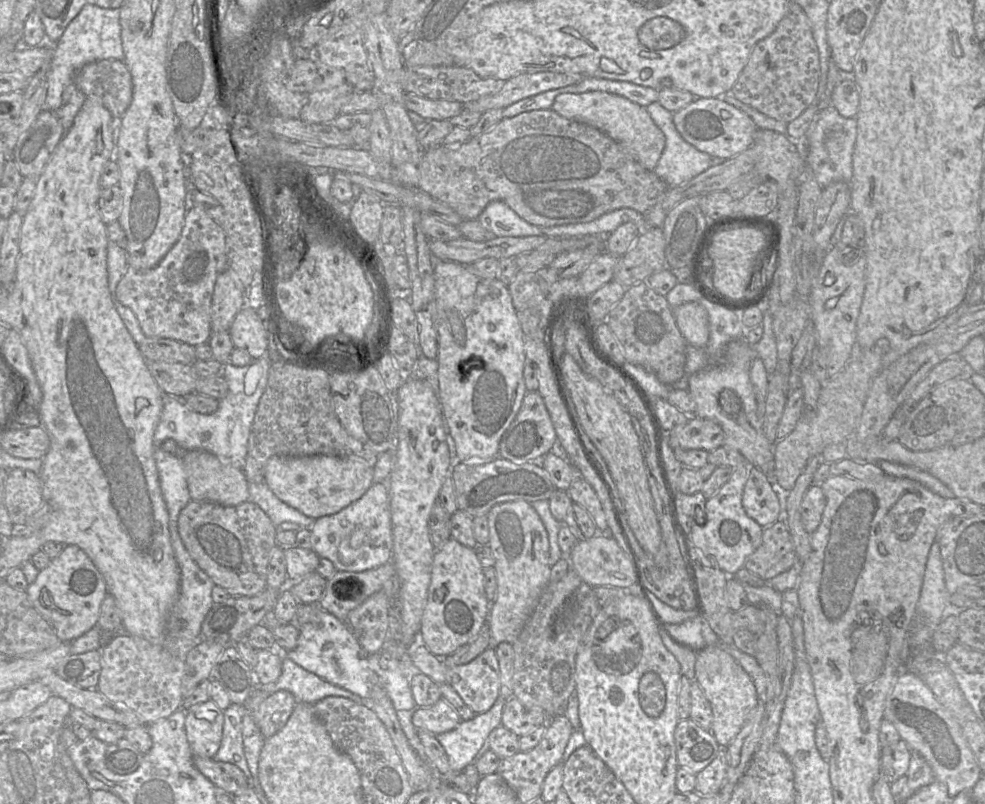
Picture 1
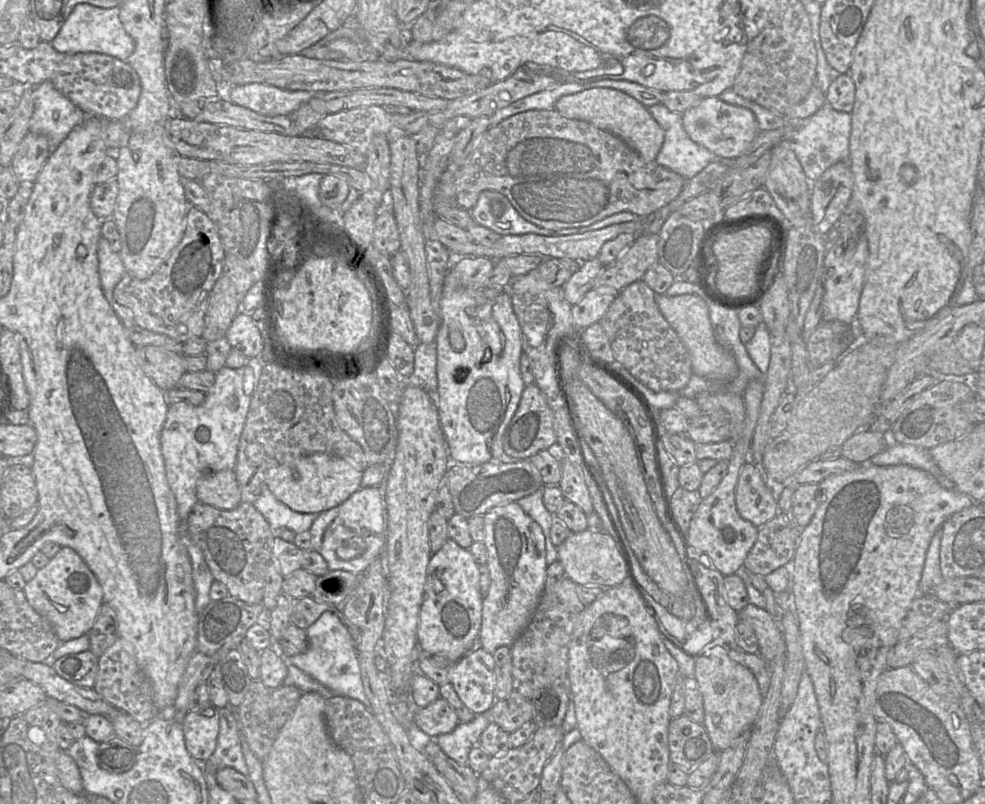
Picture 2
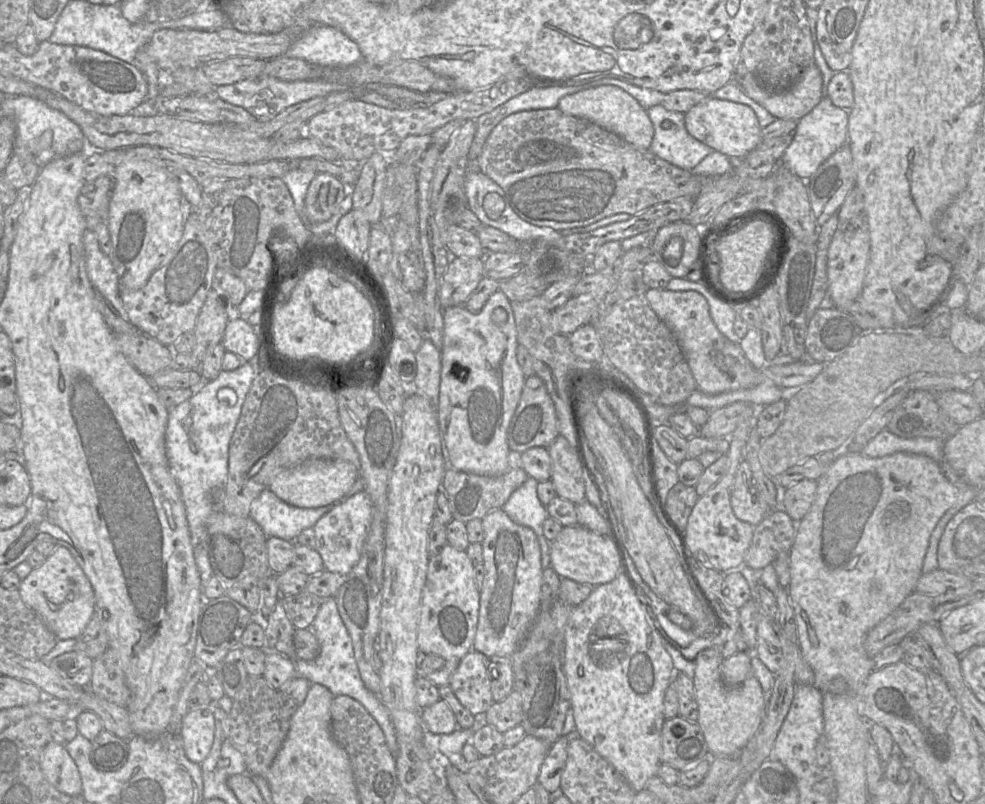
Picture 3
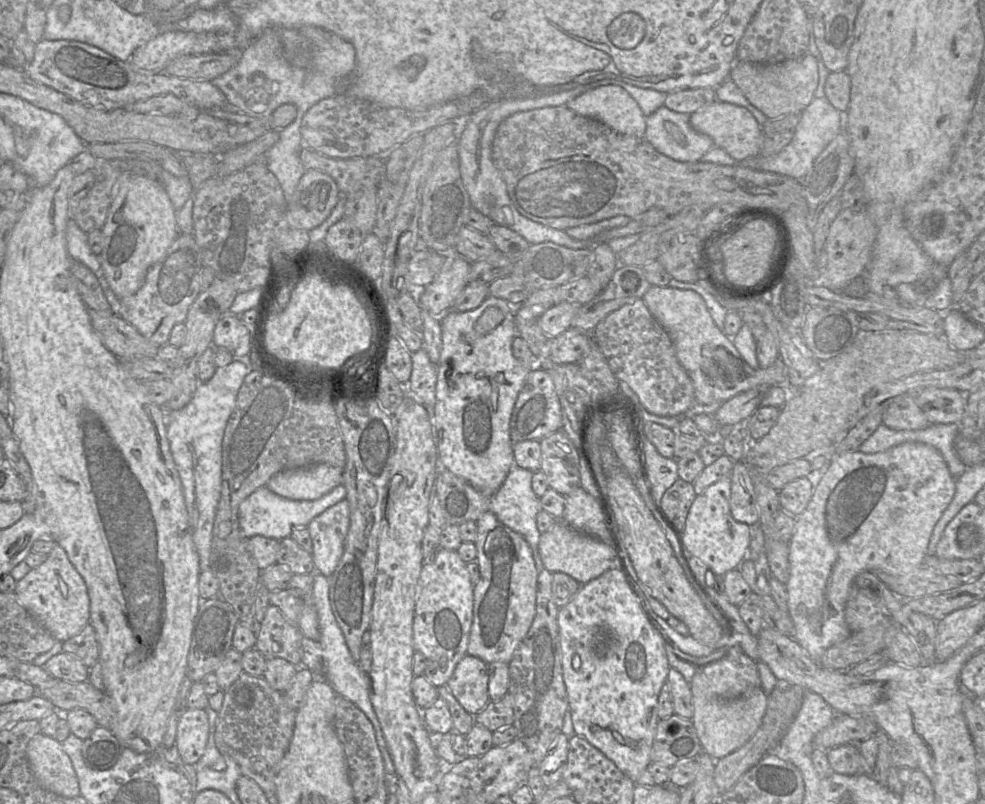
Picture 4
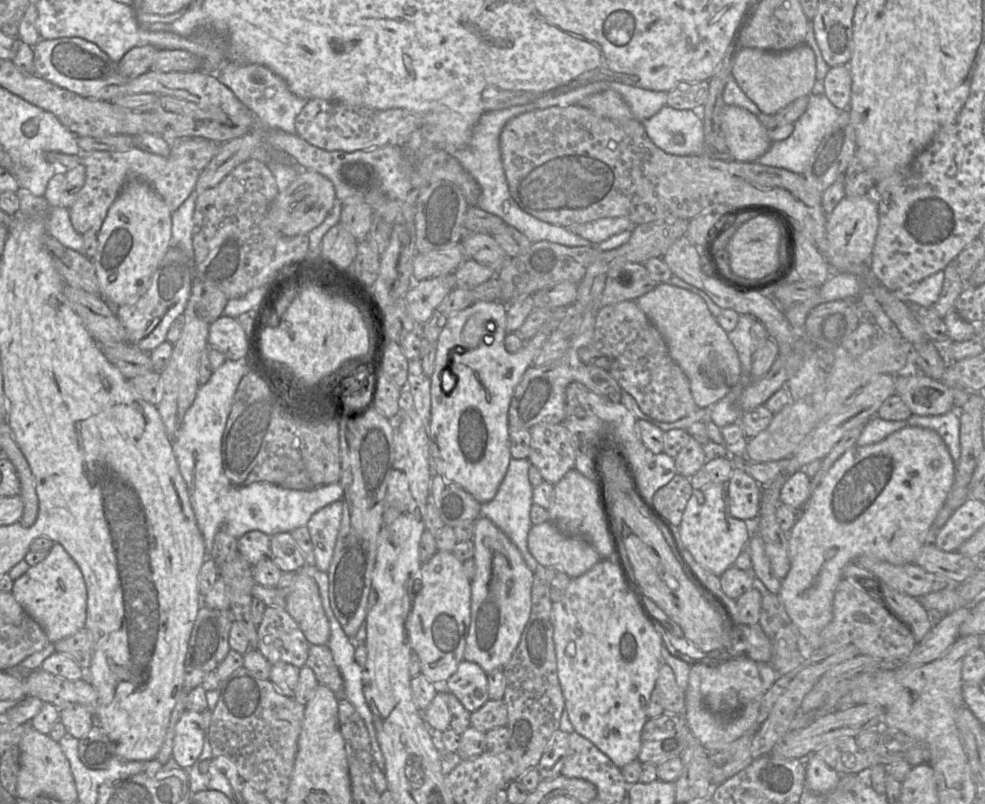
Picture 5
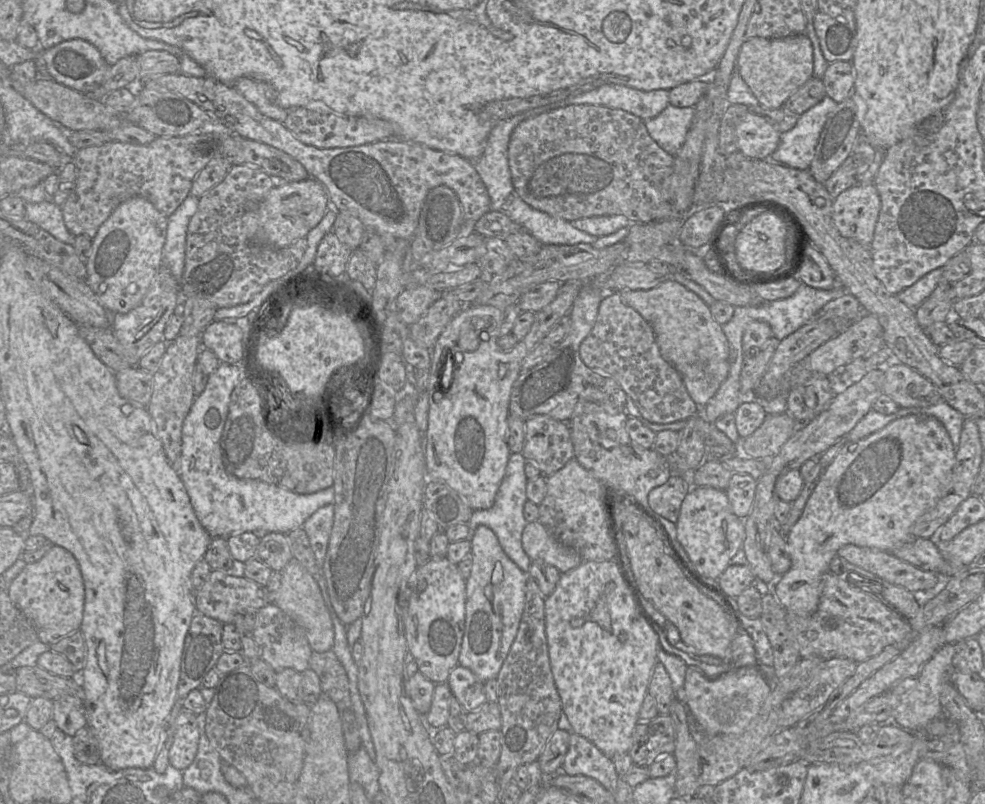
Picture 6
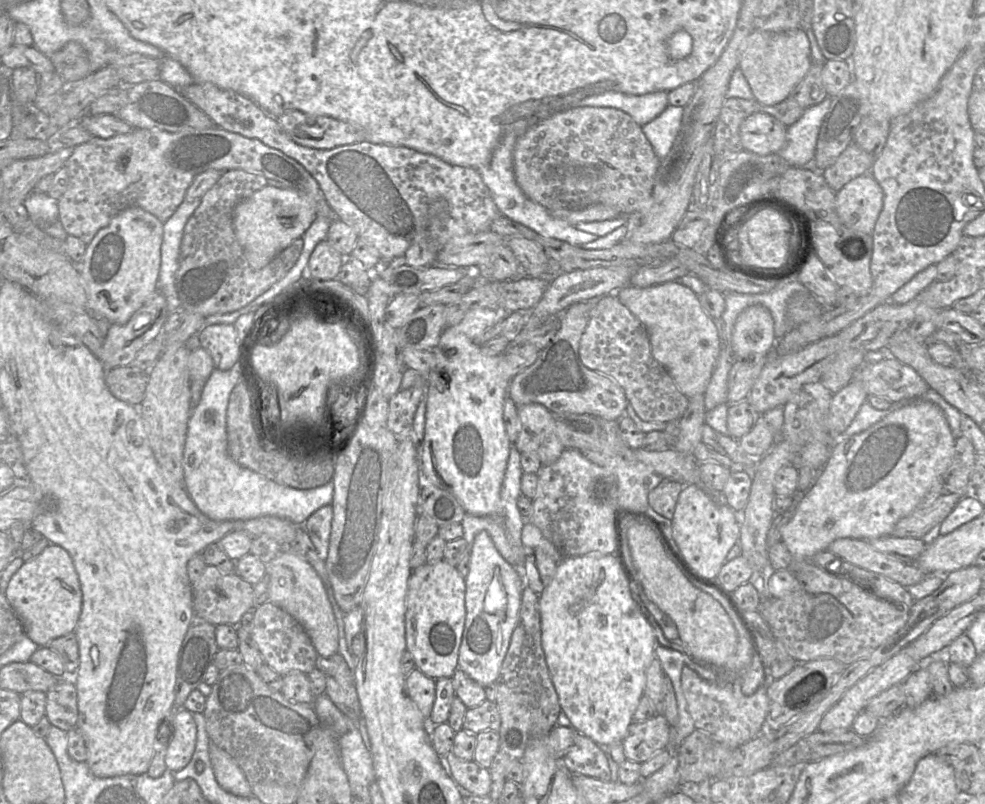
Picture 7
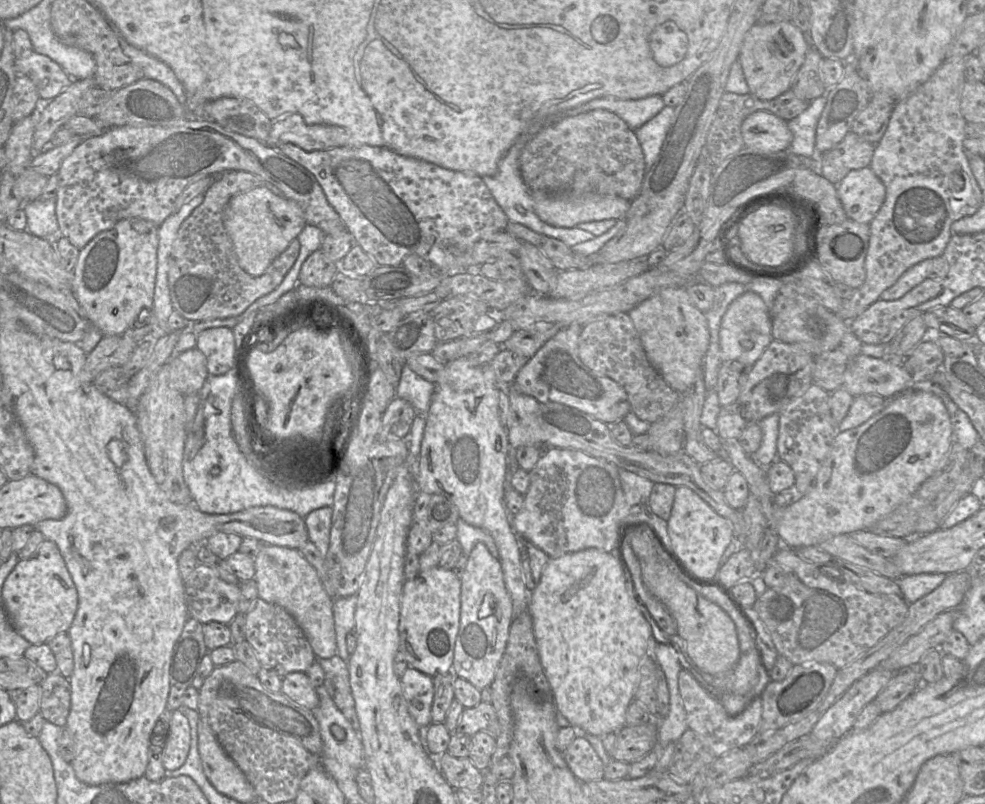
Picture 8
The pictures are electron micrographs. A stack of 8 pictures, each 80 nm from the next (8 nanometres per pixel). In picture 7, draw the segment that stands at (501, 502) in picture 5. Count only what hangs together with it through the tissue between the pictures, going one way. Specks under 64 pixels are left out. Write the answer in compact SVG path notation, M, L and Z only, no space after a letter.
M513 445L511 447L507 467L504 474L500 490L500 499L502 502L502 513L498 516L476 516L472 514L465 514L461 521L463 527L463 536L468 543L468 550L470 553L471 545L473 544L474 538L480 531L487 531L491 536L492 541L499 551L501 556L513 565L519 574L524 577L525 584L525 567L524 560L526 557L526 547L523 545L521 540L522 528L524 526L523 518L521 517L517 508L517 500L521 493L521 477L523 471L520 465L520 452Z

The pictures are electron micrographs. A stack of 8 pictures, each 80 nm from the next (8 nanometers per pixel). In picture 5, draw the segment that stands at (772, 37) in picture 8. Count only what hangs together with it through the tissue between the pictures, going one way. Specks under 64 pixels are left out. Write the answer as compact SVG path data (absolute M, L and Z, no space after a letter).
M806 43L781 53L741 48L733 64L731 76L762 113L776 115L797 98L812 94L816 80L816 58L814 51Z

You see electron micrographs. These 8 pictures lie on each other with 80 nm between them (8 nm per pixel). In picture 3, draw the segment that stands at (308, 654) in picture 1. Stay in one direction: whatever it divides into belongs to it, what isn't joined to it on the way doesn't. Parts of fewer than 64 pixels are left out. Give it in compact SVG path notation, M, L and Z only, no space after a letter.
M331 596L322 599L318 613L312 623L311 630L318 640L320 653L313 660L295 658L294 665L297 674L307 678L311 683L325 686L334 696L347 695L358 700L382 729L387 746L396 758L399 747L390 713L381 702L379 696L370 691L361 679L354 656L352 640L338 612L335 597Z

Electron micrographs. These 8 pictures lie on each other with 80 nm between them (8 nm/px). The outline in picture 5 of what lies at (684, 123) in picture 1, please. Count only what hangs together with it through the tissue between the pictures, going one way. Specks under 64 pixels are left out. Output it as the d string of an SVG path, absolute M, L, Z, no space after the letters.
M723 106L721 131L730 157L737 162L755 162L772 144L758 117L739 106Z

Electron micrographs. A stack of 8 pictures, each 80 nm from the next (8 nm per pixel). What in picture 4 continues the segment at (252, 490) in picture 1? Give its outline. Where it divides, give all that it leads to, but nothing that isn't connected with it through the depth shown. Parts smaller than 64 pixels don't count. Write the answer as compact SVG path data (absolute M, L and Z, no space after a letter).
M340 484L317 500L290 500L270 491L266 485L259 487L250 494L239 507L239 527L245 538L260 535L266 538L282 540L290 537L298 528L307 528L307 525L316 516L329 507L342 501L346 497L346 489Z

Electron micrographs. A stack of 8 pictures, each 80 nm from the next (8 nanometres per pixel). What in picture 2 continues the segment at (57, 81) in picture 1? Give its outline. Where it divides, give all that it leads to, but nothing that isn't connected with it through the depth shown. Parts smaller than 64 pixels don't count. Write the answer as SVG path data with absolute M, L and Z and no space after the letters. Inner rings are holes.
M88 3L77 4L50 44L60 53L95 52L127 61L135 49L135 43L123 27L119 12L119 7L100 8ZM50 81L34 86L32 95L34 110L29 122L29 132L45 135L51 153L87 115Z

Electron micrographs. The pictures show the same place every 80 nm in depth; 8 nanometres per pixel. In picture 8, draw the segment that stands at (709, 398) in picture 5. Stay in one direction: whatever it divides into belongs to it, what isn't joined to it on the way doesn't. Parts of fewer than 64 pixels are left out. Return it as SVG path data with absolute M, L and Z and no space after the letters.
M663 288L628 312L652 367L675 391L684 394L700 376L710 334L705 313L693 306L685 288Z

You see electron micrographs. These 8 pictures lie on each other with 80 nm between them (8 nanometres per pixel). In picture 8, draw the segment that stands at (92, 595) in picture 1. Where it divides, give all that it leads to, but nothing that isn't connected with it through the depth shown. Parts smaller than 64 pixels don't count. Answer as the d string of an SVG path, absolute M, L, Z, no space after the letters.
M45 539L34 557L18 561L3 584L1 602L12 628L32 645L68 631L78 608L78 593L53 541Z

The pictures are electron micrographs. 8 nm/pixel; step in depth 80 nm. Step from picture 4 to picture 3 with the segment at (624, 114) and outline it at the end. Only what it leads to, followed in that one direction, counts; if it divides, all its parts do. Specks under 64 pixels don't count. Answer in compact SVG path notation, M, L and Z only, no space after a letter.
M599 86L567 95L560 99L557 108L566 115L593 122L639 149L650 150L654 126L647 111L619 87Z

